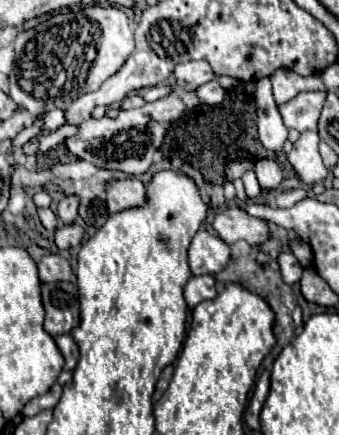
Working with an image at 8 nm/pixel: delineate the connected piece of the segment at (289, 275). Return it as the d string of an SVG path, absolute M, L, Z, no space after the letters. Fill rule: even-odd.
M281 252L279 258L277 258L277 262L279 262L281 278L283 278L285 284L295 284L295 282L299 282L299 278L301 278L301 274L303 274L303 268L299 266L297 258L295 258L291 252Z

